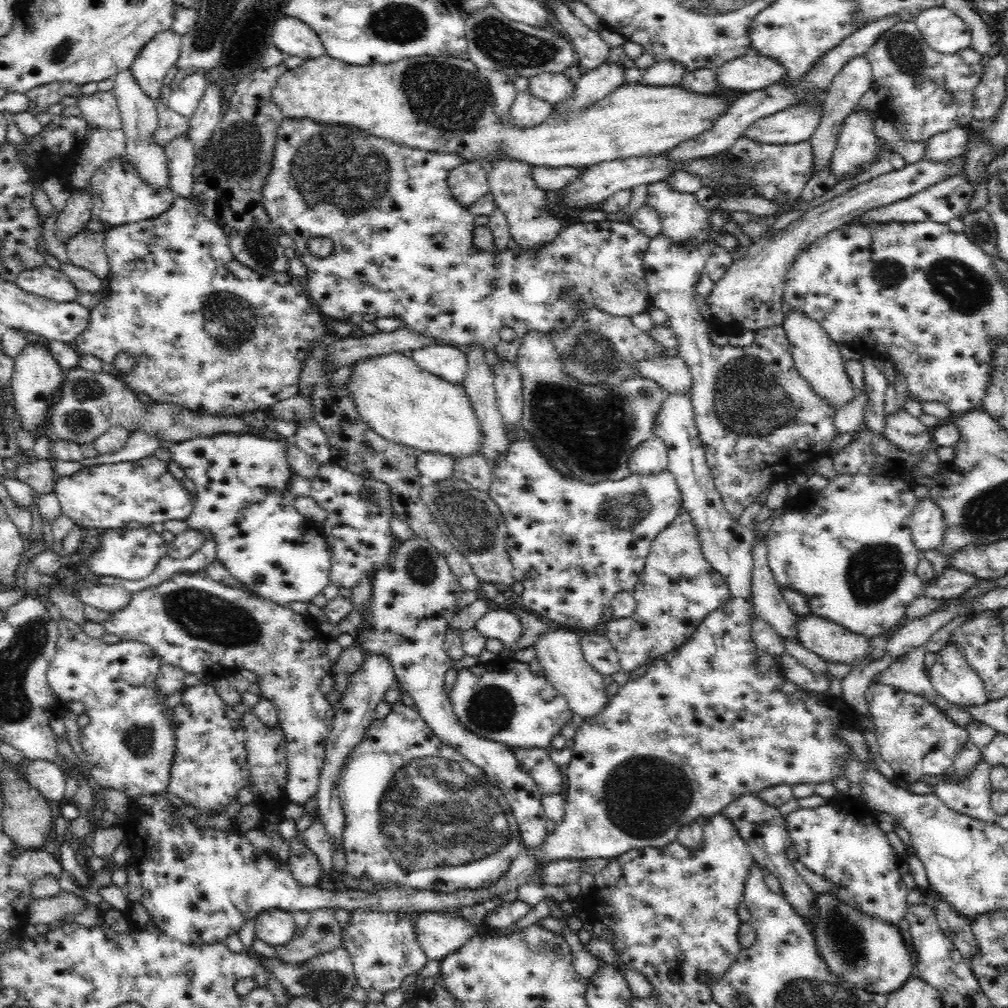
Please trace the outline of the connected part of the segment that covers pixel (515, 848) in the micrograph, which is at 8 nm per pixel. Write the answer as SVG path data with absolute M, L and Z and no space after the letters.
M401 700L391 704L390 712L383 720L373 719L370 726L364 730L364 736L346 757L344 768L337 782L337 791L345 814L344 844L346 869L345 873L354 880L378 884L387 889L413 888L413 890L430 891L436 894L454 894L456 891L468 889L487 890L504 877L511 868L512 861L518 856L522 846L519 832L511 806L504 796L504 791L488 781L486 773L470 762L455 748L440 741L432 728L424 721L416 705L406 705Z

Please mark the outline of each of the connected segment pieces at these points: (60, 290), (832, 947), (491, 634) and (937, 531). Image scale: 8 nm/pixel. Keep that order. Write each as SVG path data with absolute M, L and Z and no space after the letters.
M49 266L24 270L14 283L26 294L35 294L58 302L75 301L79 294L64 271Z
M831 893L818 894L818 922L812 933L818 945L818 953L834 974L864 992L890 995L900 990L915 975L912 954L906 948L904 938L895 926L872 920L843 902L838 902Z
M502 607L486 612L477 623L476 630L486 639L500 641L502 654L514 651L524 633L520 618L513 611L506 611Z
M927 498L916 503L909 520L912 542L920 554L937 550L944 536L942 511Z

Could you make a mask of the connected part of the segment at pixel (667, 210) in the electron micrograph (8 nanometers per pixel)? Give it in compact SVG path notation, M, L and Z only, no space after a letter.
M658 180L647 185L647 204L660 213L662 233L673 242L700 244L708 238L707 210L694 195L677 192L665 180Z

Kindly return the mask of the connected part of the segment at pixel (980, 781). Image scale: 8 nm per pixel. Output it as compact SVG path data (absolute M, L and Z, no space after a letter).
M980 755L974 766L963 777L952 777L952 773L948 772L938 775L938 783L931 786L931 793L937 796L950 810L967 814L984 822L995 822L996 812L992 810L990 802L993 788L989 774L992 767L990 761L984 759L984 755Z

